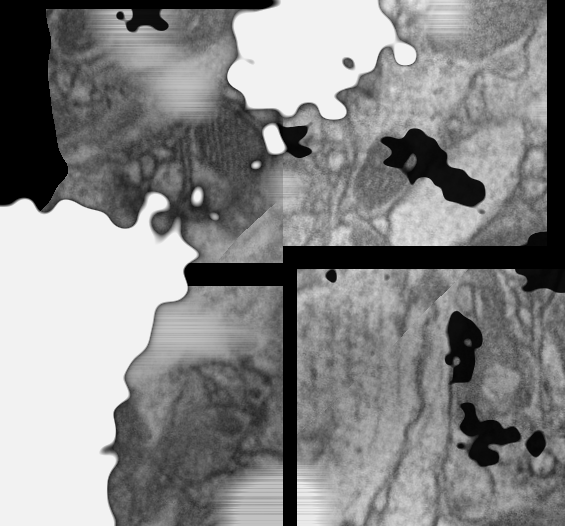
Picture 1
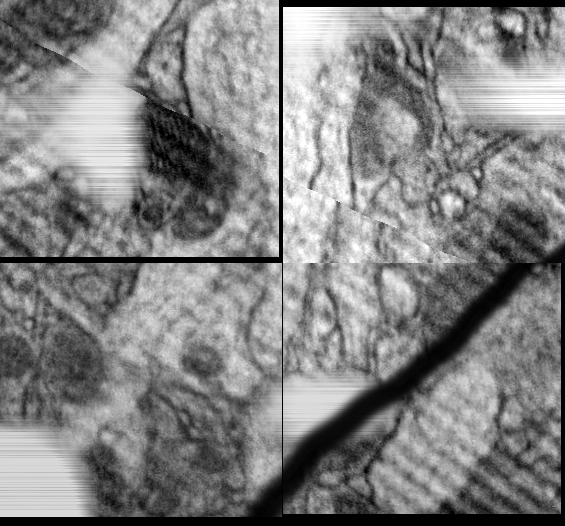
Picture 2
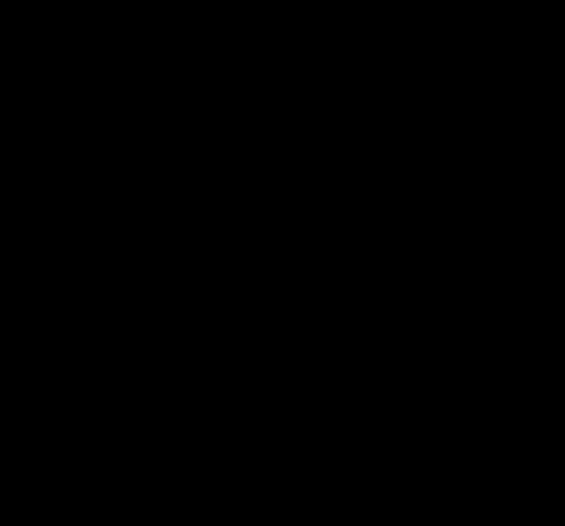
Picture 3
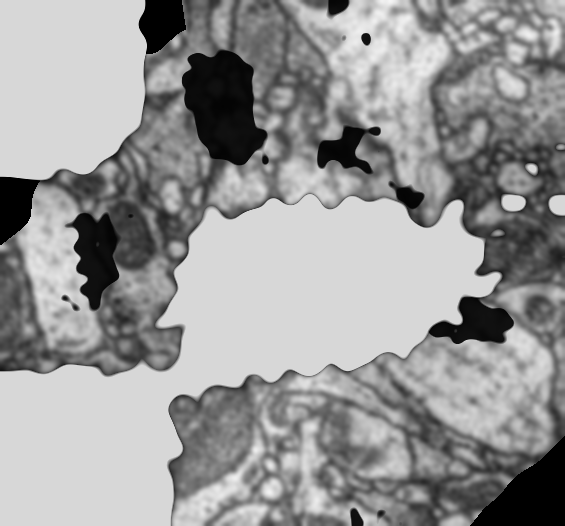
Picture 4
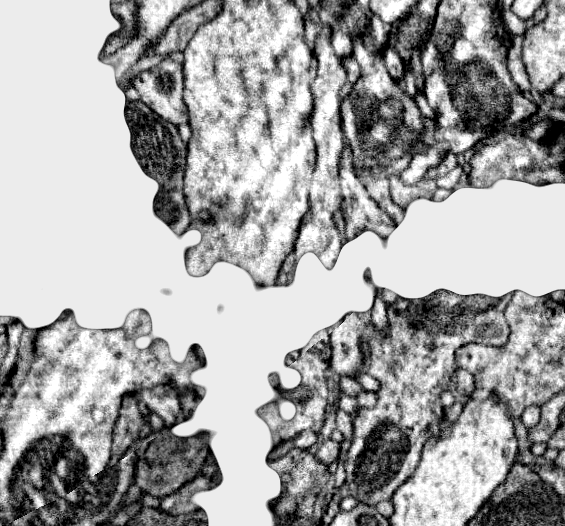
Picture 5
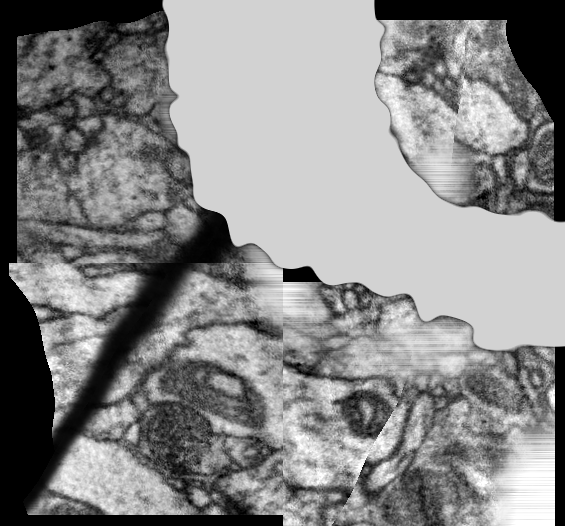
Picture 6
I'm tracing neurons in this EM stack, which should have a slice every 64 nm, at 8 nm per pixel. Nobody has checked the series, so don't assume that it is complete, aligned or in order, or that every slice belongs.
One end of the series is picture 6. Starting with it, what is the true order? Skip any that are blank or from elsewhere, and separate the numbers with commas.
6, 2, 1, 5, 4

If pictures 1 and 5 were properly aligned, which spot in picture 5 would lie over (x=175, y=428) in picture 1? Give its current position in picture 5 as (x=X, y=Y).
(x=113, y=456)

